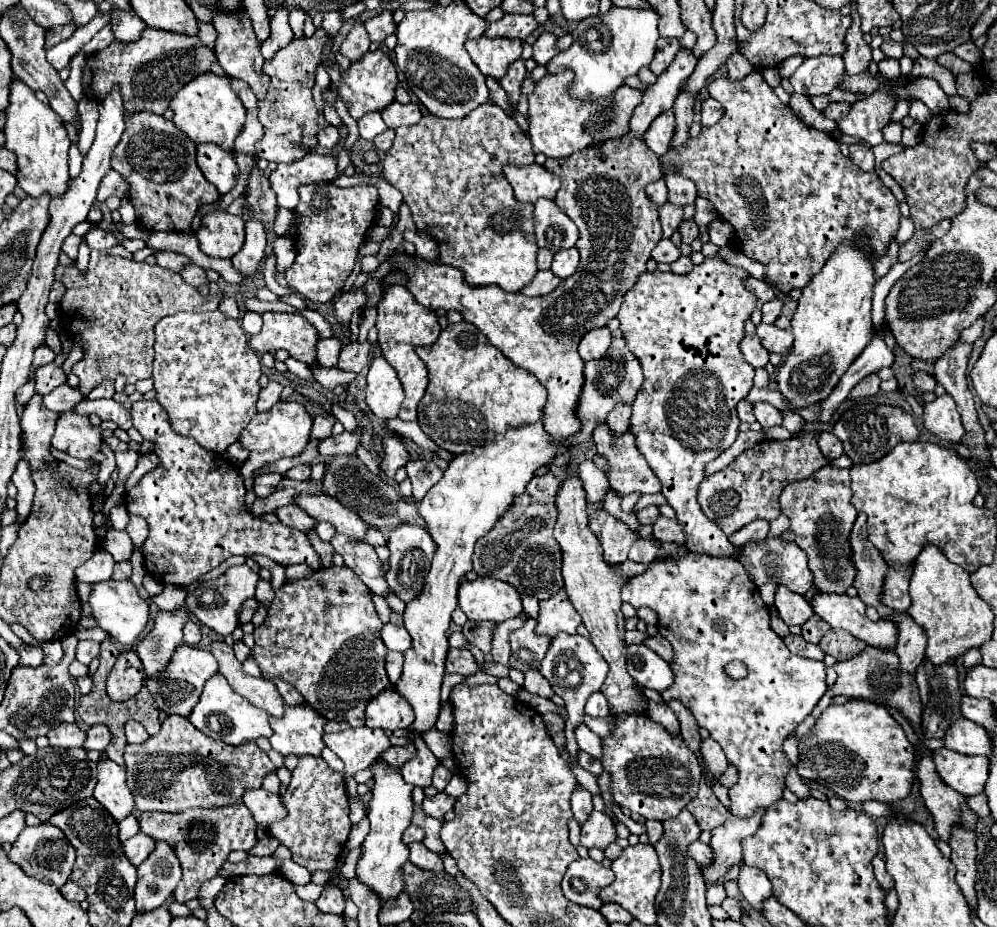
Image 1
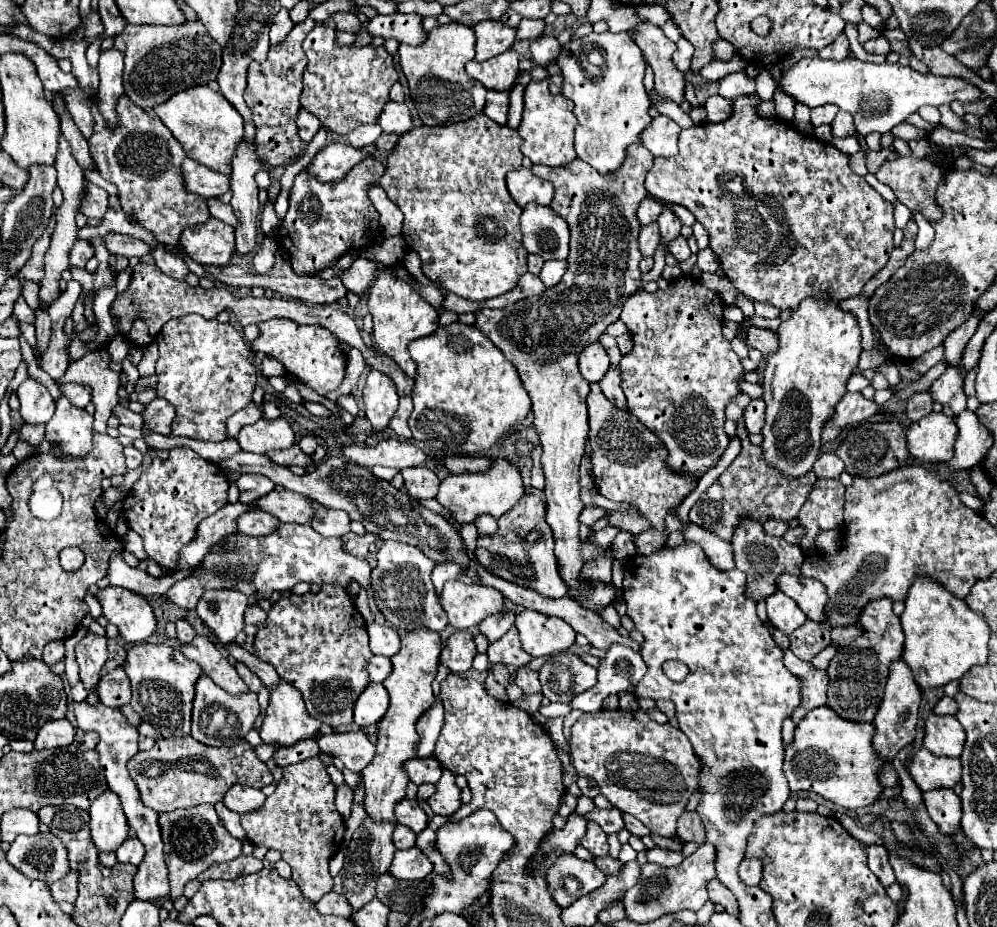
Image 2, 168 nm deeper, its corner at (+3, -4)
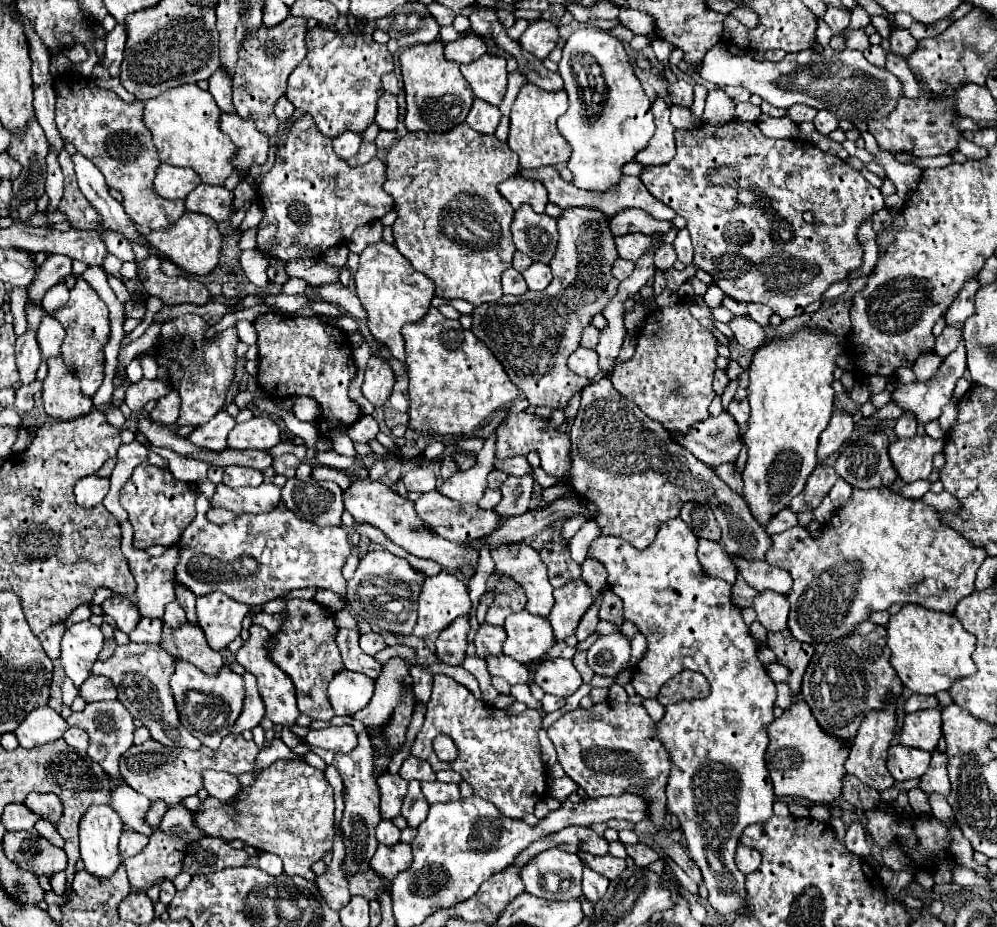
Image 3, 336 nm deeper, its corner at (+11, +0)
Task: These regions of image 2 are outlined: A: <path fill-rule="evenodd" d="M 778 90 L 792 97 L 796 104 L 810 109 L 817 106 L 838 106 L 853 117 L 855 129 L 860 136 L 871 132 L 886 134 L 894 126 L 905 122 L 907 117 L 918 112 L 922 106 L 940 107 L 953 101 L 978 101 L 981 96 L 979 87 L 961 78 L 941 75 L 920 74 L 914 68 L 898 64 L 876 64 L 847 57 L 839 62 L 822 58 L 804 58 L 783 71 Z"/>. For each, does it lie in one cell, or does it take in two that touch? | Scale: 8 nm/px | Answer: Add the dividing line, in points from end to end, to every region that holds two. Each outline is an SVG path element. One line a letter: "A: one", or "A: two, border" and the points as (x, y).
A: one

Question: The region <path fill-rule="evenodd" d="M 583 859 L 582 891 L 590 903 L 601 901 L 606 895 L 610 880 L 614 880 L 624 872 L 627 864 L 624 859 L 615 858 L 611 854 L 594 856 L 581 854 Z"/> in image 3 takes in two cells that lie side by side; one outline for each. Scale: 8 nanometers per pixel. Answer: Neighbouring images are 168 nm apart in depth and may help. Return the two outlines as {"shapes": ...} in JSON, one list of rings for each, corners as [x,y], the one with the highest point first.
{"shapes":[[[[590,853],[581,854],[583,863],[589,866],[592,870],[609,878],[609,880],[614,880],[624,872],[627,868],[627,864],[624,859],[615,858],[611,854],[605,856],[594,856]]],[[[583,863],[584,869],[582,873],[582,891],[586,899],[590,903],[601,901],[602,896],[606,895],[609,878],[592,870],[589,866]]]]}

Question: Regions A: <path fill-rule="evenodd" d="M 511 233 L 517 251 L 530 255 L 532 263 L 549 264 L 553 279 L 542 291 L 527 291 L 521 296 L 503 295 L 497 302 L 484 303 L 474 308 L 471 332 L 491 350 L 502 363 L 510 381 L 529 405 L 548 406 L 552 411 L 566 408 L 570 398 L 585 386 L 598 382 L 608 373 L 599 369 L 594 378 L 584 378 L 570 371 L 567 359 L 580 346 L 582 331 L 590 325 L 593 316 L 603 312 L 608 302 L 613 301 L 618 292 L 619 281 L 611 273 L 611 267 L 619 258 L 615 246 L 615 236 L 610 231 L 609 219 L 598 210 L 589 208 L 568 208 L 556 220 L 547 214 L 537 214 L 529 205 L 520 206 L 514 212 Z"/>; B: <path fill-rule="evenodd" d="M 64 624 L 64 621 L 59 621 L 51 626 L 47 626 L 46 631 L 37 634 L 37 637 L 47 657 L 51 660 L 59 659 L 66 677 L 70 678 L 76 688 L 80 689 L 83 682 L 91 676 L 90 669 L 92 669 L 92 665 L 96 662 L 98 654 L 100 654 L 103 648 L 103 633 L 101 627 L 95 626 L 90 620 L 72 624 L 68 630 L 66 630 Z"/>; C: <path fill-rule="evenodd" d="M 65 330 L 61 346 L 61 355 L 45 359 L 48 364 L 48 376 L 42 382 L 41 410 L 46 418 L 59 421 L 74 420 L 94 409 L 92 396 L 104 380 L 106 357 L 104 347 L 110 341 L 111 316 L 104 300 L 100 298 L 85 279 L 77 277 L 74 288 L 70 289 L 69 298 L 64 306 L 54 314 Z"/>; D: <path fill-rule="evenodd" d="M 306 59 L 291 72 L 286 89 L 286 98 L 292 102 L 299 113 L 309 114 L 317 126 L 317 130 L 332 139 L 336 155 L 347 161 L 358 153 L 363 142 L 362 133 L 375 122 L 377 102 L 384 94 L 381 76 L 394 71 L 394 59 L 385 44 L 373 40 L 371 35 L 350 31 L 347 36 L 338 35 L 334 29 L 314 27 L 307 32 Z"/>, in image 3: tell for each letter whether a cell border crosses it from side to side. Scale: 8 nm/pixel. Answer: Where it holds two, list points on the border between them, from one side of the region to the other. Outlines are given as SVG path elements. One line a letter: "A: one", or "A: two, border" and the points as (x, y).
A: two, border (557, 220), (557, 244), (549, 263)
B: two, border (66, 630), (61, 635), (59, 643), (59, 659)
C: two, border (61, 355), (68, 364), (74, 367), (81, 391), (90, 397)
D: two, border (360, 135), (348, 130), (332, 139)

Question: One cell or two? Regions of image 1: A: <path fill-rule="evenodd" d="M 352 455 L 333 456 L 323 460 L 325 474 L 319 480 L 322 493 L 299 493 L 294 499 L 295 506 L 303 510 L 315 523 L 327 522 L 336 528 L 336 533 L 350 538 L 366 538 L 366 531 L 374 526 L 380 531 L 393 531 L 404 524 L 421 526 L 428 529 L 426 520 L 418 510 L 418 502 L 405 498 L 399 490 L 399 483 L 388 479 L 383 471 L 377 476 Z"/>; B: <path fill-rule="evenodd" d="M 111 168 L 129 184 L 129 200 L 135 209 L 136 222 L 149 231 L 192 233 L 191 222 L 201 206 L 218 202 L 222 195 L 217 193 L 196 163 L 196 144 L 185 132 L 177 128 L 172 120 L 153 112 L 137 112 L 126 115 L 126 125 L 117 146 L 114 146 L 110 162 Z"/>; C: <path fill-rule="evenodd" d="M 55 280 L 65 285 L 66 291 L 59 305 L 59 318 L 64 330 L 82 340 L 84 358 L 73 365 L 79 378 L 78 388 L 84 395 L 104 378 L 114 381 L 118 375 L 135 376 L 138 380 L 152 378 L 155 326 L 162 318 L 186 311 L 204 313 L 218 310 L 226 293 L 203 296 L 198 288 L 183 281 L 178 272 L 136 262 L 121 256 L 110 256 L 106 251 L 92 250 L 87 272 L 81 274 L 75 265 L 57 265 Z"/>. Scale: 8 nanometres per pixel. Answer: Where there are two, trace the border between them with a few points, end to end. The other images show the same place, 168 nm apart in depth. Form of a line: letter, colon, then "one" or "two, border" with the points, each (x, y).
A: two, border (322, 493), (324, 492), (334, 497), (369, 527)
B: one
C: one

